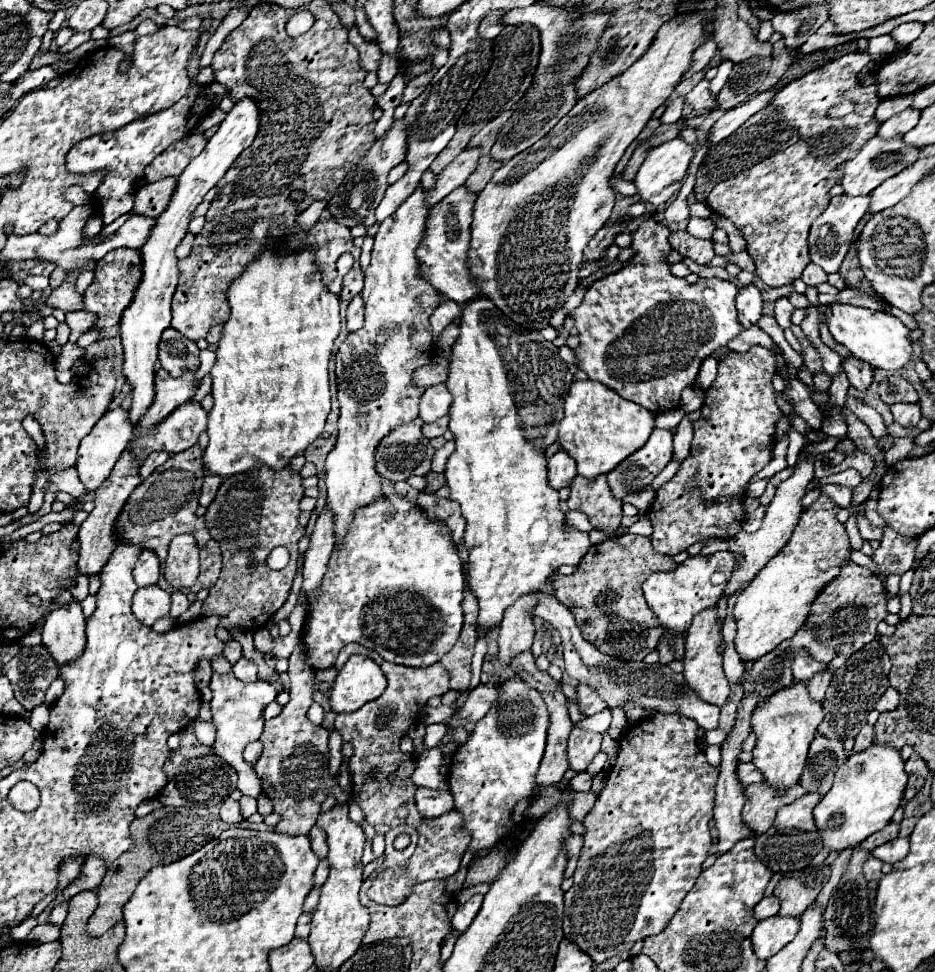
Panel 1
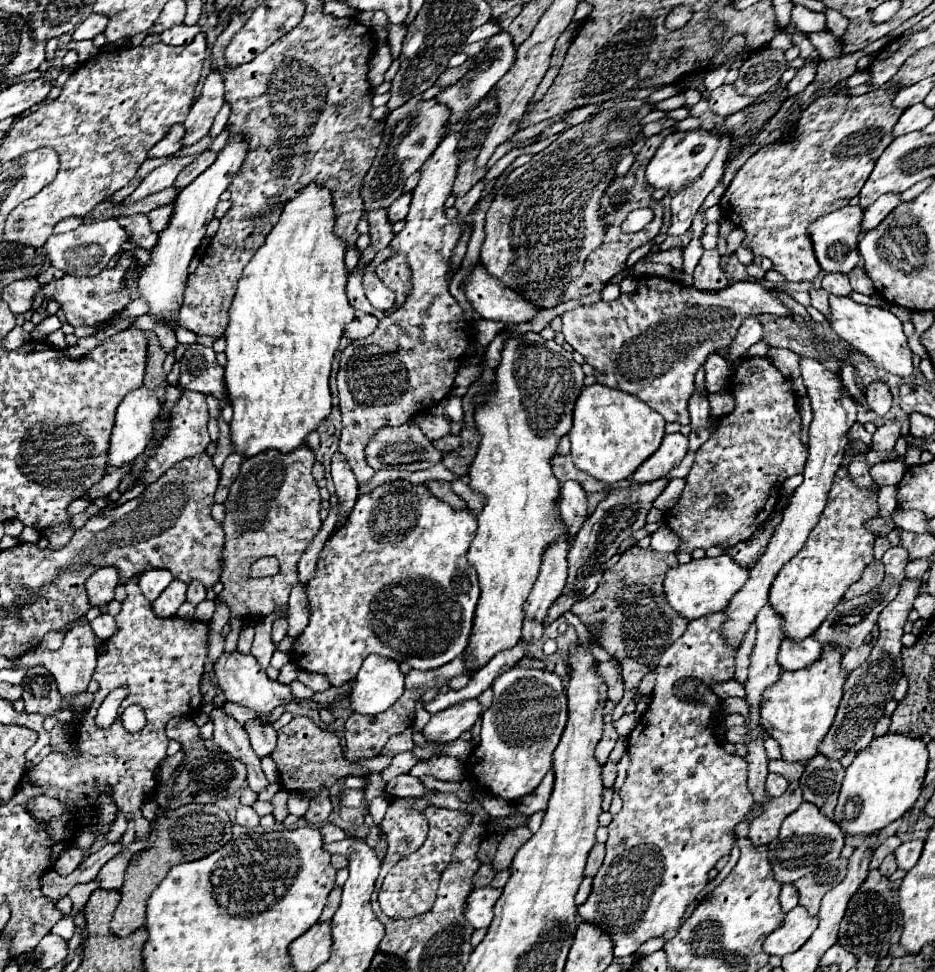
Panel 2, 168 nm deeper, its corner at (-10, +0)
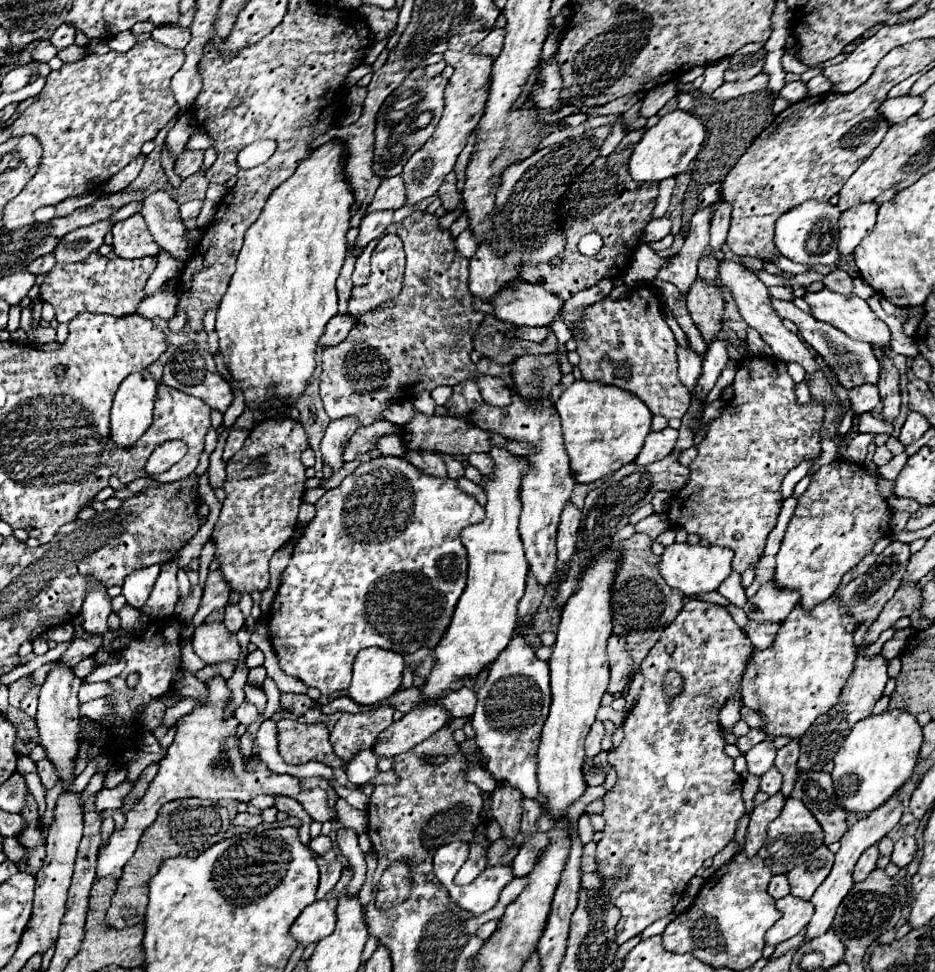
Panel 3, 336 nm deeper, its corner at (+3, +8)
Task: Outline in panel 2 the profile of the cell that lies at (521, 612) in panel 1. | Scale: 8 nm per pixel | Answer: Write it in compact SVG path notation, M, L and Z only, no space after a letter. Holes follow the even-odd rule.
M558 540L556 544L552 544L546 550L546 554L542 558L538 580L524 604L524 618L544 624L548 608L556 602L556 598L562 594L562 590L566 586L568 548L570 548L570 544L566 540Z

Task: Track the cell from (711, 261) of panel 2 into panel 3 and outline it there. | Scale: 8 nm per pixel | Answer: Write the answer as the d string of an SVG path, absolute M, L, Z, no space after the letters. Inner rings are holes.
M695 280L687 296L687 310L693 318L693 324L699 328L703 340L711 344L721 332L721 324L723 324L721 288Z

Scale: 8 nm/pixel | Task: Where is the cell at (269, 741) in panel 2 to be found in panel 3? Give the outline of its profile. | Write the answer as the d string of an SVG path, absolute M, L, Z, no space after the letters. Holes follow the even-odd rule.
M243 702L243 704L235 710L235 718L239 720L239 724L245 724L245 726L249 726L257 716L259 716L257 708L255 708L253 704L249 704L249 702Z

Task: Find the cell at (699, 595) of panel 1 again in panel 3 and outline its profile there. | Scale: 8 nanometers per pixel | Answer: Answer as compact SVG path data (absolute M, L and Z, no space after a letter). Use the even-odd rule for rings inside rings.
M671 544L665 548L661 556L661 576L665 582L687 594L687 598L703 592L713 592L717 586L731 574L731 560L733 560L733 550L731 548L721 548L721 546L701 546L701 544Z

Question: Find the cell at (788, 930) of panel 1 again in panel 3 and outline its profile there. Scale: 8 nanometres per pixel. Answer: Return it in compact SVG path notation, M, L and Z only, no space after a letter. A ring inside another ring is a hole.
M787 894L785 898L777 900L775 906L783 912L783 916L767 932L767 936L765 936L767 944L781 944L783 940L799 934L809 924L809 920L813 916L813 904L807 900L795 898L793 894Z

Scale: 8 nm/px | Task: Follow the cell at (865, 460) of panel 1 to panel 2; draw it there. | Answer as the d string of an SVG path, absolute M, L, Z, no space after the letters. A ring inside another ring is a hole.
M886 422L884 426L880 426L874 436L872 436L872 450L876 452L892 452L896 440L900 438L900 424L898 422Z

